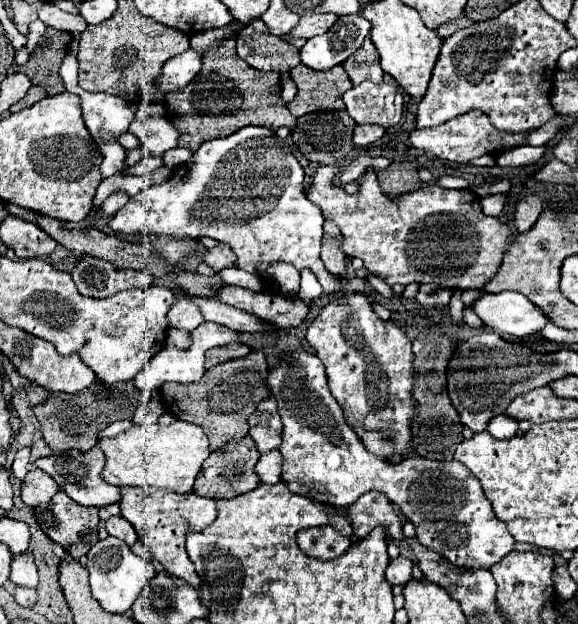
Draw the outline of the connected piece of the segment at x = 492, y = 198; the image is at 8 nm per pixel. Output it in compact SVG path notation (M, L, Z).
M508 194L488 195L482 199L482 209L486 215L494 215L498 217L498 211L502 211L504 201L506 201Z

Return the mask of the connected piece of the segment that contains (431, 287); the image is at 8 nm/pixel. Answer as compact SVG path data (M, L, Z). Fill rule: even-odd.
M422 283L420 285L420 291L416 295L416 301L428 309L428 307L444 307L450 303L450 297L452 297L452 291L450 289L444 289L436 283Z

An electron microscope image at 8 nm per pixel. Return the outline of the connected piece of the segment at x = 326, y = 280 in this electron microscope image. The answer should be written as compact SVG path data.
M248 125L228 137L206 141L204 145L200 145L200 149L192 155L192 159L184 167L174 171L172 177L164 181L164 185L144 189L136 197L130 197L130 201L112 217L112 231L120 235L146 235L146 233L172 235L172 237L188 235L190 239L200 239L202 235L206 235L230 245L230 249L238 255L238 267L262 277L266 281L268 291L276 289L274 289L274 279L266 275L266 269L272 263L286 261L296 265L296 269L310 267L318 277L320 285L324 287L324 291L336 293L340 289L340 281L336 281L334 275L326 271L320 259L324 217L318 205L308 201L308 197L304 195L302 175L304 171L284 139L280 139L274 131L266 127Z

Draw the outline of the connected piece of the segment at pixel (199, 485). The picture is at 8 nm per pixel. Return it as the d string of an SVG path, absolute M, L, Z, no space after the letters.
M250 435L242 439L232 439L222 449L212 451L210 457L204 461L202 473L198 475L198 481L194 483L194 493L200 497L210 497L210 499L234 499L242 493L256 489L260 483L258 475L254 473L258 457L260 455L254 449L254 441L250 441Z

